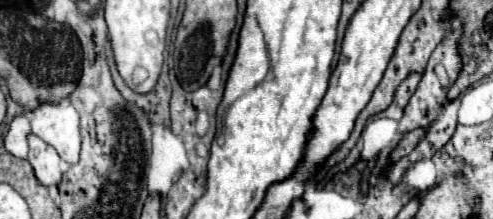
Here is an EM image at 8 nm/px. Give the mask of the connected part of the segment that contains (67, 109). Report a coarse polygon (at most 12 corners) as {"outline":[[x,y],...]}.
{"outline":[[69,98],[27,118],[35,136],[77,164],[79,114]]}

